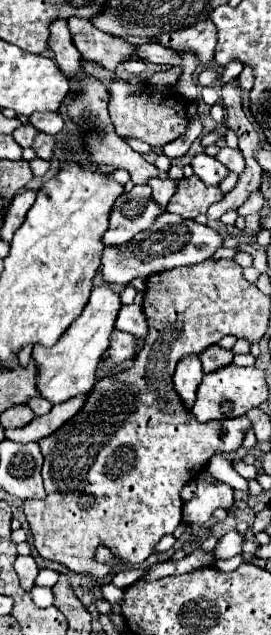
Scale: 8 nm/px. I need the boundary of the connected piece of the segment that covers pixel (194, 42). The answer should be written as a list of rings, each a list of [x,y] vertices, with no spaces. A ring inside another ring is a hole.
[[[208,20],[208,22],[196,24],[192,30],[164,34],[164,36],[158,36],[156,40],[174,50],[192,50],[198,54],[202,64],[208,64],[214,58],[218,32],[216,32],[216,26],[212,24],[212,20]]]

